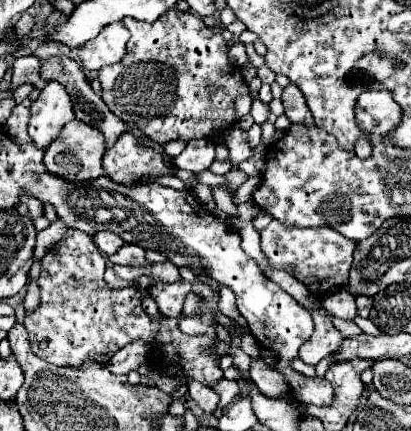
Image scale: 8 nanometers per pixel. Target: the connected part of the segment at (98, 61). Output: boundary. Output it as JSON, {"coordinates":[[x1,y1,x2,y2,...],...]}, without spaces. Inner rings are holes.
{"coordinates":[[122,22,110,24,94,40,88,40,88,44,78,48,82,66,86,70,100,70,102,66,116,64,126,54,128,36,130,34,122,26]]}

